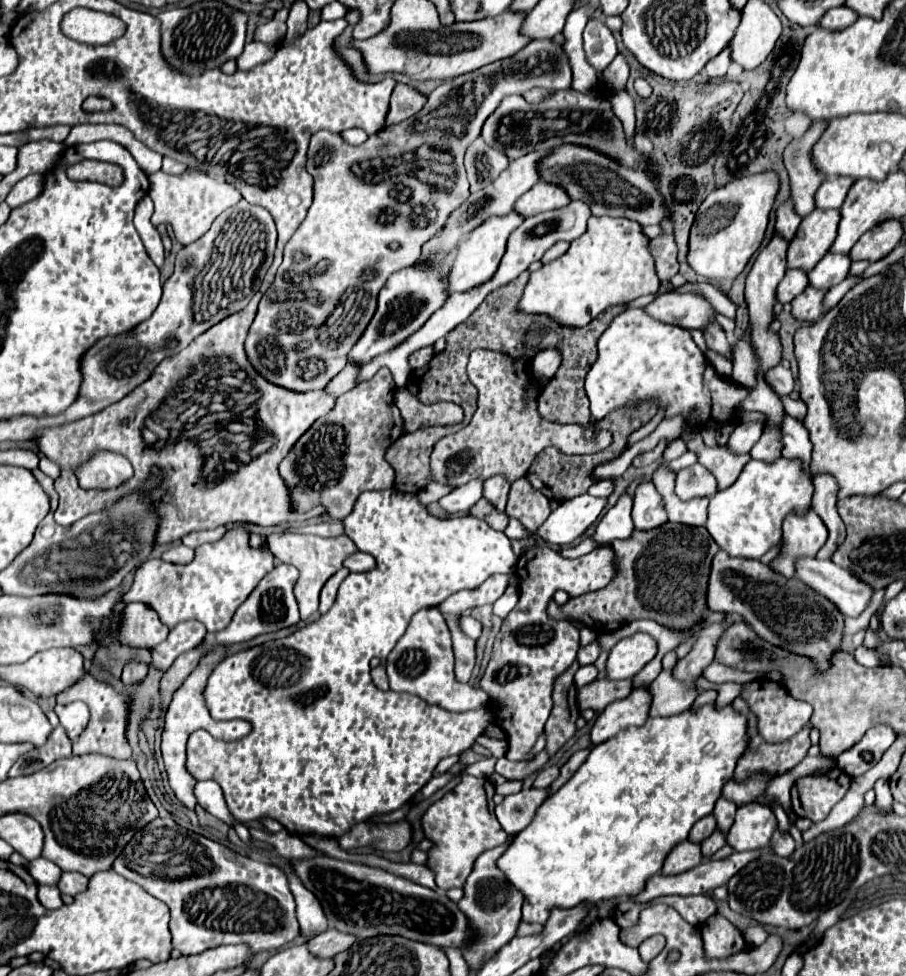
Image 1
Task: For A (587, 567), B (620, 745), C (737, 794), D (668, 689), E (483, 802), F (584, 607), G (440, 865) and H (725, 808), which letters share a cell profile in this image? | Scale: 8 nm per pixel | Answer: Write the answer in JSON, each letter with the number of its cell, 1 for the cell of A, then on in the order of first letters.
{"A":1,"B":2,"C":3,"D":4,"E":5,"F":6,"G":5,"H":7}

